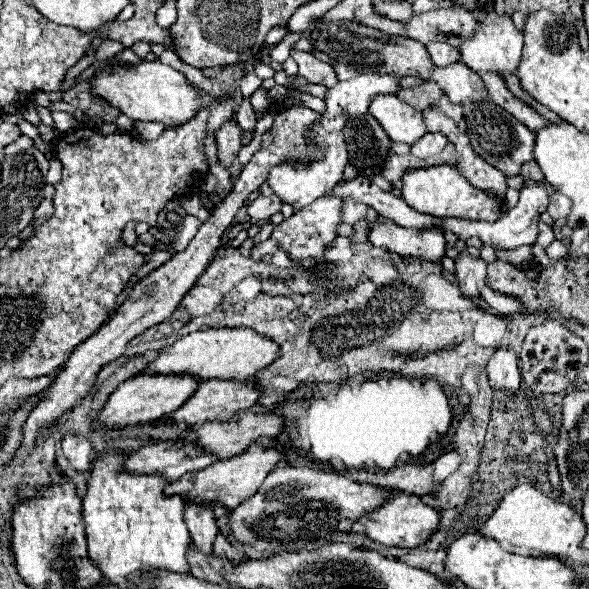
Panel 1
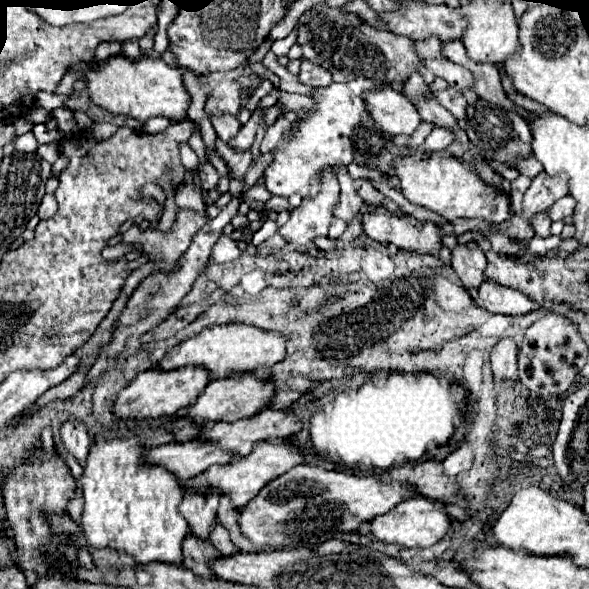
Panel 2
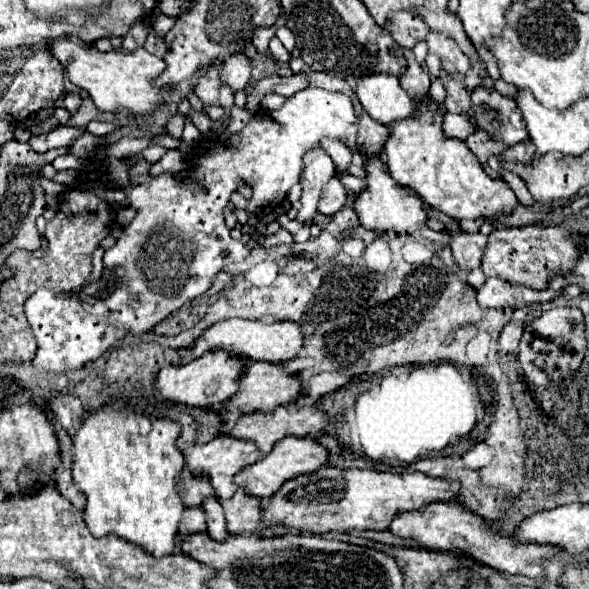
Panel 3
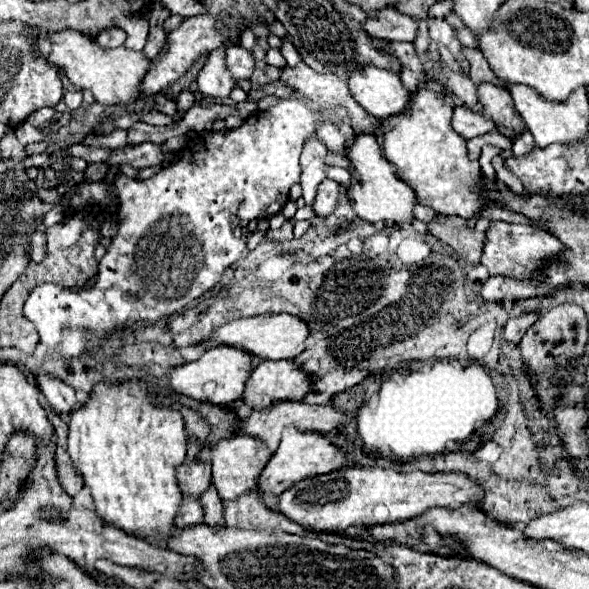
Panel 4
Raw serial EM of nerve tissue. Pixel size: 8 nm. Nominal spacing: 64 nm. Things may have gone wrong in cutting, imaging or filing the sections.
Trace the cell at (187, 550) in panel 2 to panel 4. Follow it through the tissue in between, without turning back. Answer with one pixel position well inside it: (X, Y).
(191, 514)

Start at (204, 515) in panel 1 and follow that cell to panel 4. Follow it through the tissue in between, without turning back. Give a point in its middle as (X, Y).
(194, 477)

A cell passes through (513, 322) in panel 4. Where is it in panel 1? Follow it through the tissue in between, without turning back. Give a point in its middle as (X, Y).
(503, 372)

